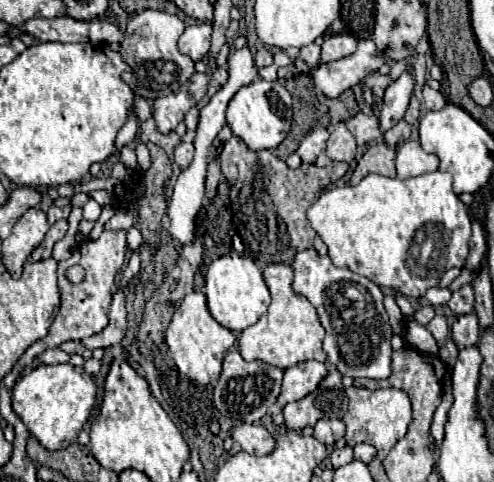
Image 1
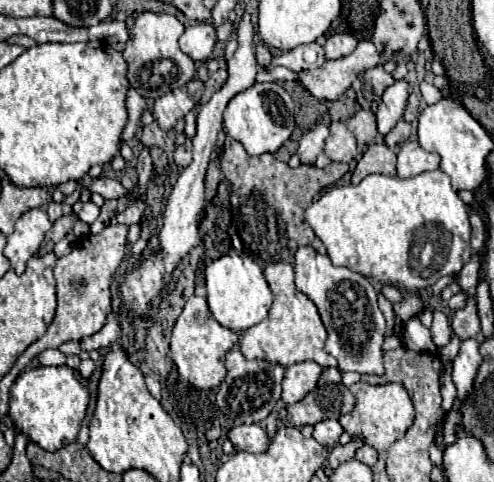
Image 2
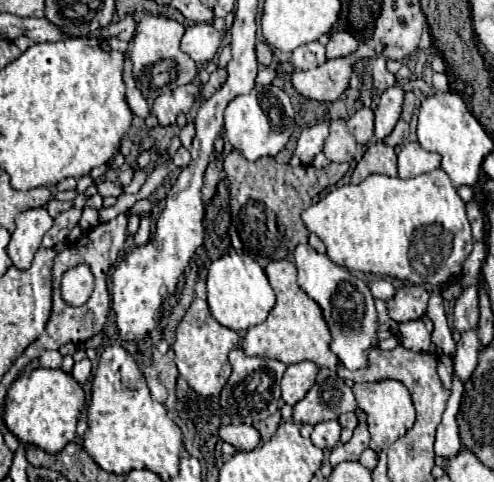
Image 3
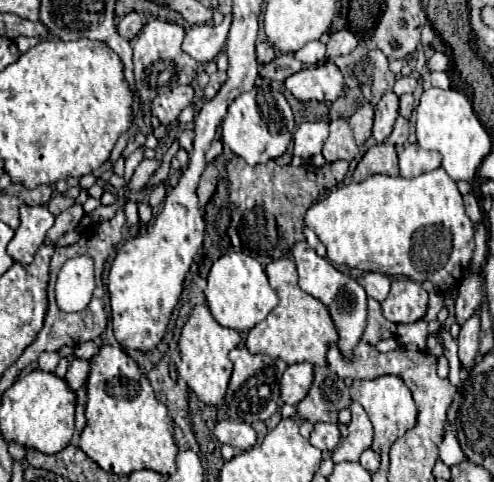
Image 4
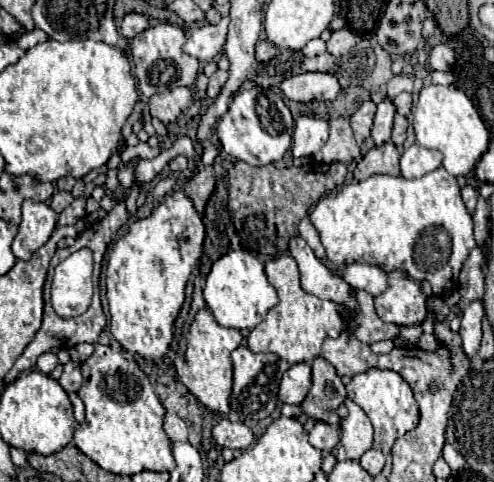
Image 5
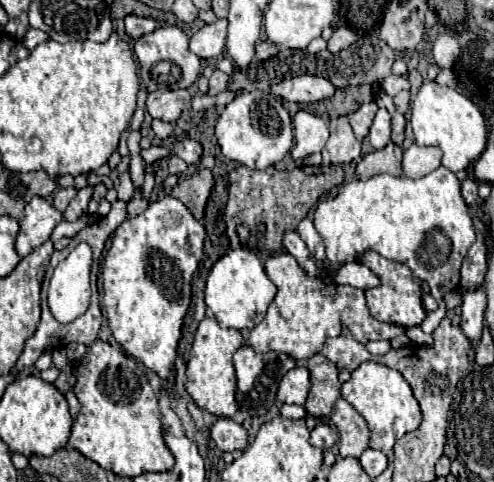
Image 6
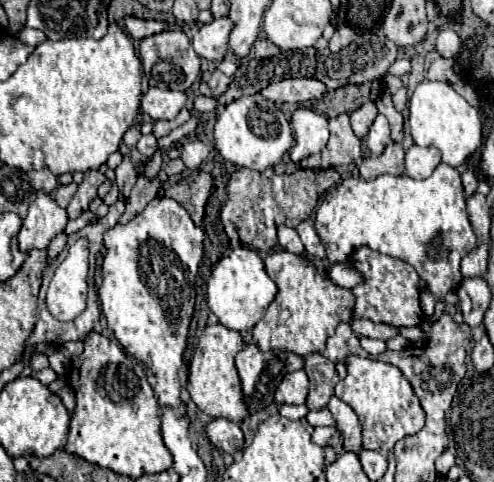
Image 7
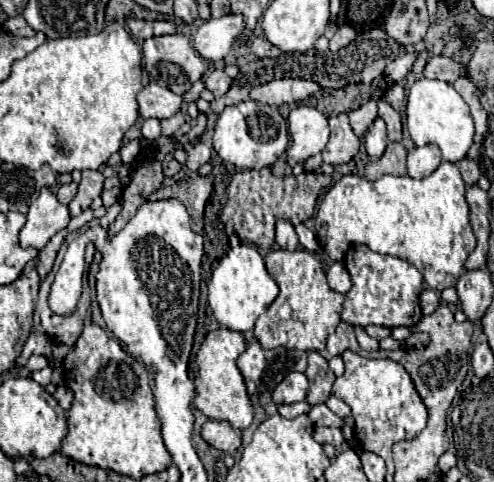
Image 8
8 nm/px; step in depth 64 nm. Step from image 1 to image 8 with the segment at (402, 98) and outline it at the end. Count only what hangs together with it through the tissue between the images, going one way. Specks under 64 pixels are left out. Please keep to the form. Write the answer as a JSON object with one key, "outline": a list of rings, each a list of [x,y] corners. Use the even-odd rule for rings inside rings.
{"outline":[[[376,118],[374,124],[368,128],[366,136],[364,136],[364,146],[366,146],[366,152],[370,156],[370,160],[376,160],[384,154],[386,146],[388,146],[388,140],[386,140],[386,124],[382,118]]]}

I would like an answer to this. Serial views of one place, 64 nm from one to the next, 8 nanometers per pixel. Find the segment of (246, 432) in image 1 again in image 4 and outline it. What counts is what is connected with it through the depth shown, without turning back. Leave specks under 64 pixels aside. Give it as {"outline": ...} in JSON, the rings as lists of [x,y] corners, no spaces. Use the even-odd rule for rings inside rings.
{"outline":[[[222,420],[214,428],[214,436],[220,444],[230,444],[238,450],[248,450],[256,444],[256,432],[252,426],[234,420]]]}

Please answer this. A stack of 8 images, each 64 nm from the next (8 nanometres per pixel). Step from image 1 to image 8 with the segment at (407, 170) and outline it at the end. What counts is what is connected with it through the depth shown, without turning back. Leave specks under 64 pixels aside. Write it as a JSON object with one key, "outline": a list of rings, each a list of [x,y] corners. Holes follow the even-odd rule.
{"outline":[[[428,144],[408,152],[408,176],[412,178],[430,176],[440,164],[442,164],[442,156],[436,144]]]}

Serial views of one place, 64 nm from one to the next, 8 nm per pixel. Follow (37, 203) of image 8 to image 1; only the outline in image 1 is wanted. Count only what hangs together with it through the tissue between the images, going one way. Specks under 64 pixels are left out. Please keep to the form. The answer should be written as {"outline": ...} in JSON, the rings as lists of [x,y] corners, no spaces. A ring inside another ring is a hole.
{"outline":[[[30,208],[14,224],[12,234],[2,244],[2,262],[12,276],[20,278],[24,262],[44,240],[44,234],[48,232],[48,228],[50,224],[46,220],[46,214],[40,208]]]}

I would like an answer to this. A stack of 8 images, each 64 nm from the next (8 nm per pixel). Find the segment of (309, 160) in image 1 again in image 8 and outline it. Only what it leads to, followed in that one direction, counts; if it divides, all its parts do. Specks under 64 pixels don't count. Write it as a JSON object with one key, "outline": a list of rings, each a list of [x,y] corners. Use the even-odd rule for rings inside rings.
{"outline":[[[296,106],[288,116],[288,134],[288,164],[304,164],[308,158],[320,154],[328,144],[328,120],[314,106]]]}

